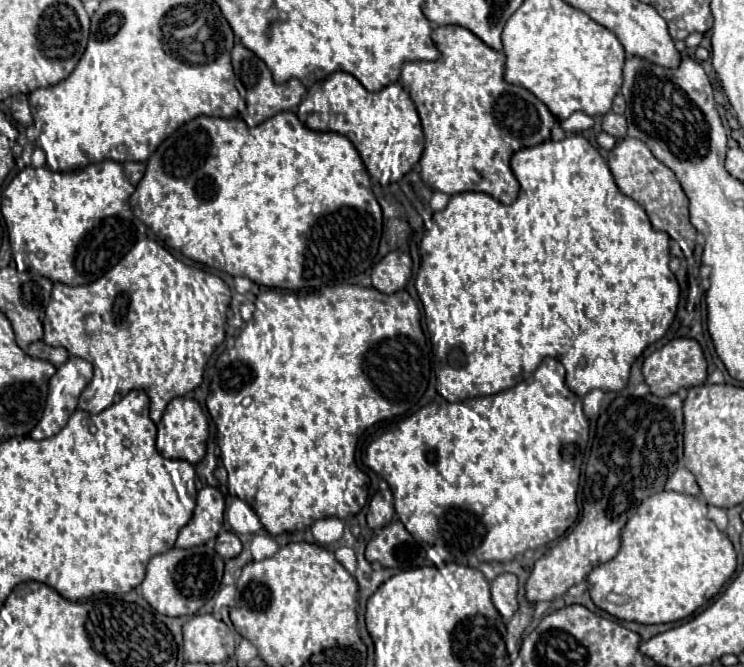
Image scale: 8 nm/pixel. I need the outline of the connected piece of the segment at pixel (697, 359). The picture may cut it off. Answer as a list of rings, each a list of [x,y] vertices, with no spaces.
[[[677,338],[645,358],[643,376],[645,376],[645,384],[651,388],[651,394],[665,398],[665,396],[677,394],[681,388],[691,388],[691,386],[703,384],[707,378],[707,362],[705,362],[705,356],[701,352],[701,346],[697,344],[697,340]]]

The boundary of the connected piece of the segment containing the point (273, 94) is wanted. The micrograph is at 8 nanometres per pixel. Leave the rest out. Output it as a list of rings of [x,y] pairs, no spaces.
[[[235,44],[233,52],[231,52],[231,60],[233,60],[233,68],[235,68],[235,88],[239,90],[241,98],[246,102],[246,110],[242,117],[249,127],[259,125],[263,120],[275,116],[277,112],[293,110],[293,106],[297,106],[303,100],[303,94],[307,92],[305,86],[297,78],[293,78],[284,84],[275,84],[265,62],[259,60],[243,44]]]

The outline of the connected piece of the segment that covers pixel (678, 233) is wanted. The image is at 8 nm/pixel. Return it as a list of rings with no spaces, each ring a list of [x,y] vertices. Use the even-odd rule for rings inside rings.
[[[637,138],[619,140],[615,144],[615,148],[609,152],[607,164],[611,168],[611,174],[613,174],[619,190],[645,208],[655,230],[664,230],[669,234],[671,255],[677,258],[690,258],[693,255],[697,230],[689,222],[689,210],[687,210],[689,198],[685,196],[675,172],[671,168],[667,168],[665,164],[661,164],[653,156],[653,152],[647,148],[647,144]],[[669,224],[675,226],[675,229],[669,228]]]

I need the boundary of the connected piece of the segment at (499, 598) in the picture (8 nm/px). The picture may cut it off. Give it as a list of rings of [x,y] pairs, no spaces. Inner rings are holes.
[[[499,574],[491,582],[491,600],[503,618],[511,618],[517,610],[517,578],[515,574]]]

